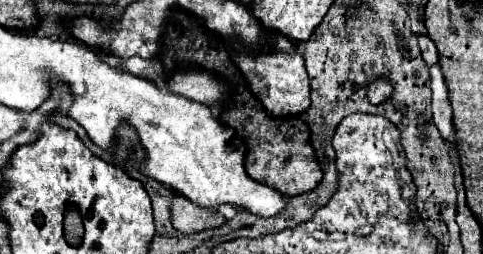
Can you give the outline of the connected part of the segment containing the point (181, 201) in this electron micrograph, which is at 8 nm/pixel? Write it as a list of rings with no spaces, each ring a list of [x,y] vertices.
[[[178,193],[170,205],[170,215],[172,215],[172,225],[176,227],[176,231],[184,235],[198,233],[204,229],[214,229],[228,221],[222,213],[200,209],[198,205],[192,205],[186,197]]]

